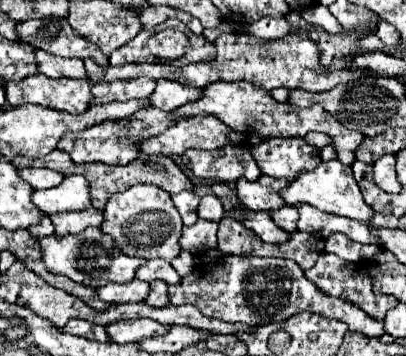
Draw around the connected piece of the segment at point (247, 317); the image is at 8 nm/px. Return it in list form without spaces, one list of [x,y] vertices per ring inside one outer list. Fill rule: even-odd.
[[[223,256],[217,262],[211,262],[211,272],[195,270],[183,277],[179,285],[169,285],[169,302],[175,306],[193,304],[209,318],[219,318],[223,322],[243,322],[249,326],[281,322],[299,312],[315,312],[323,318],[345,322],[351,332],[359,332],[371,338],[385,334],[381,320],[369,318],[363,310],[343,298],[323,294],[305,278],[297,262],[285,258]]]

